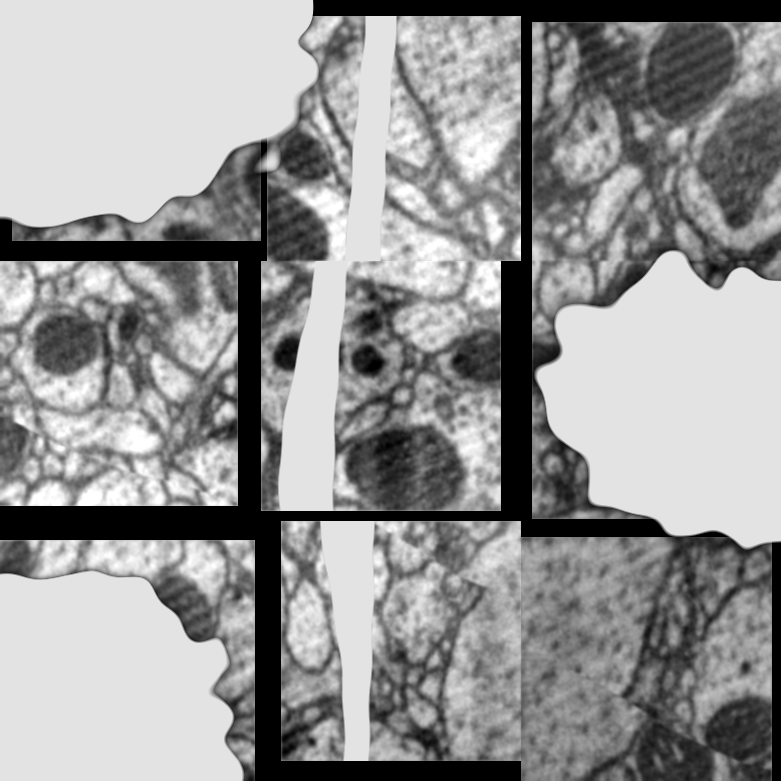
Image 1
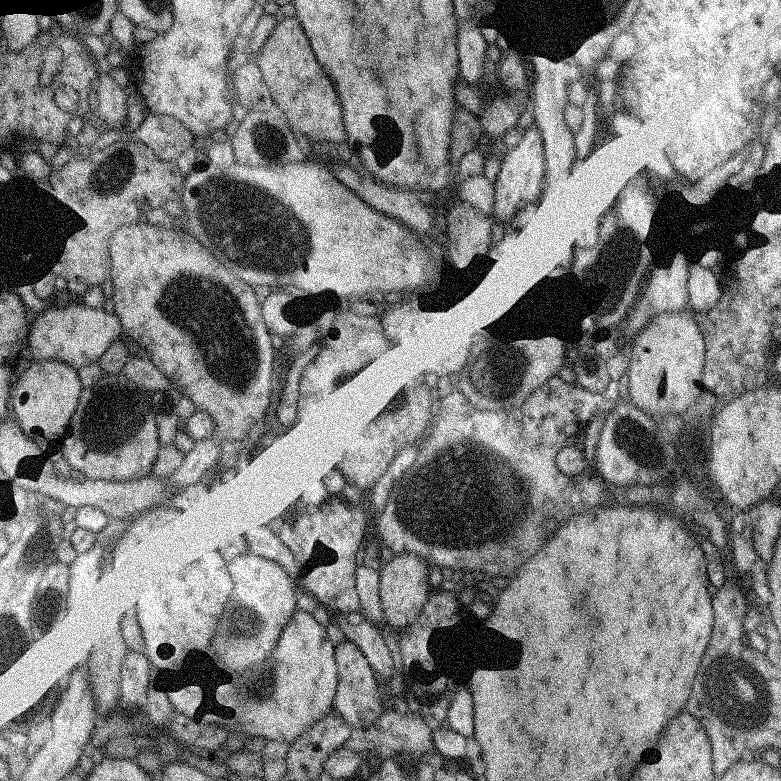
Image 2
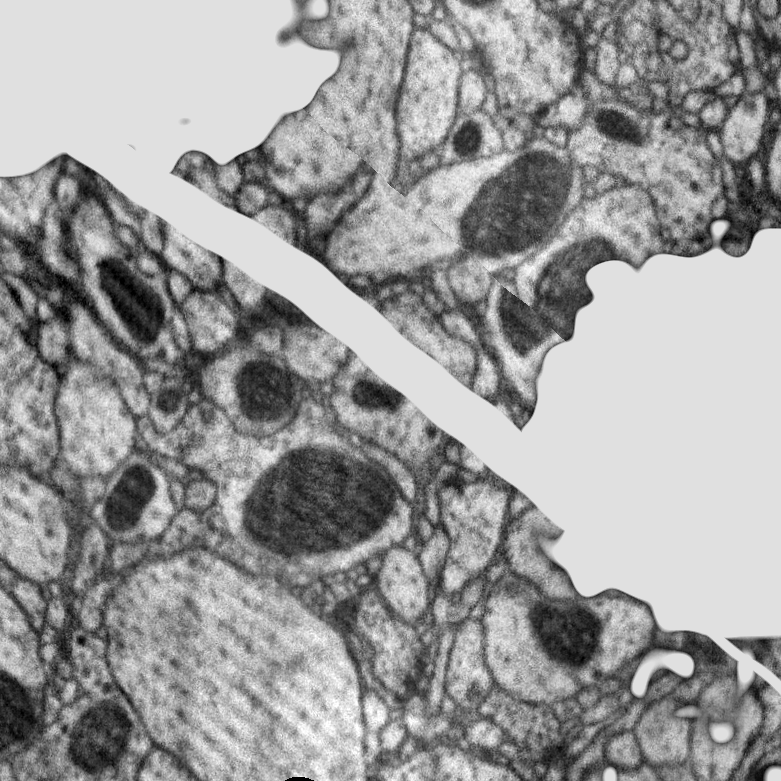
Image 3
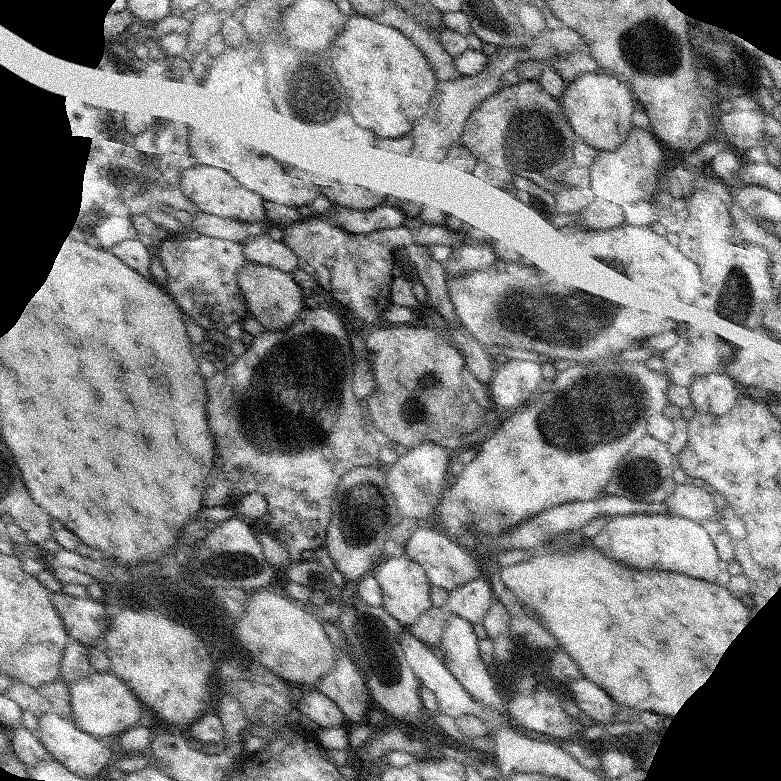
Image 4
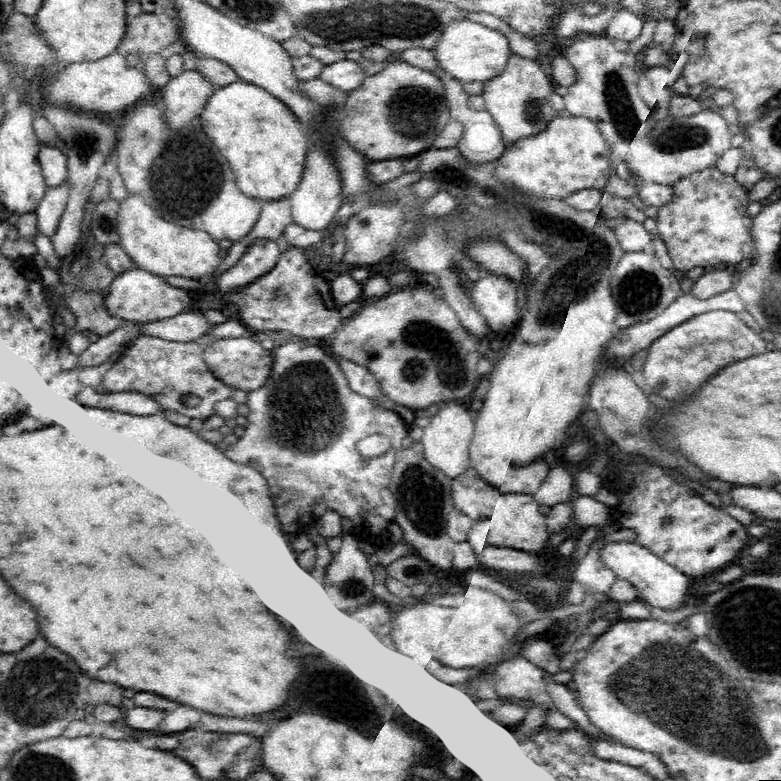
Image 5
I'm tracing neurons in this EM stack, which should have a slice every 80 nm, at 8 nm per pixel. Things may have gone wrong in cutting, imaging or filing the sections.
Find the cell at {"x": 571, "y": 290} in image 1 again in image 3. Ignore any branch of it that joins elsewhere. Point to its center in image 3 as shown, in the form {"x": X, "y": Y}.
{"x": 211, "y": 326}

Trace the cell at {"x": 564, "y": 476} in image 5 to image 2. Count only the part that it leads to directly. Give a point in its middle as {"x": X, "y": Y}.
{"x": 478, "y": 191}

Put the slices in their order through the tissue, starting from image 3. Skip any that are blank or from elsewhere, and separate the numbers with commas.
3, 2, 4, 1, 5

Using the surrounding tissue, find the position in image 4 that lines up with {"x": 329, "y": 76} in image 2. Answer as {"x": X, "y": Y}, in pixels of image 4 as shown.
{"x": 646, "y": 568}

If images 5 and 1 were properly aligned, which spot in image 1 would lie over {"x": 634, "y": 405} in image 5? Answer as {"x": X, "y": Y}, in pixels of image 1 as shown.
{"x": 450, "y": 175}

